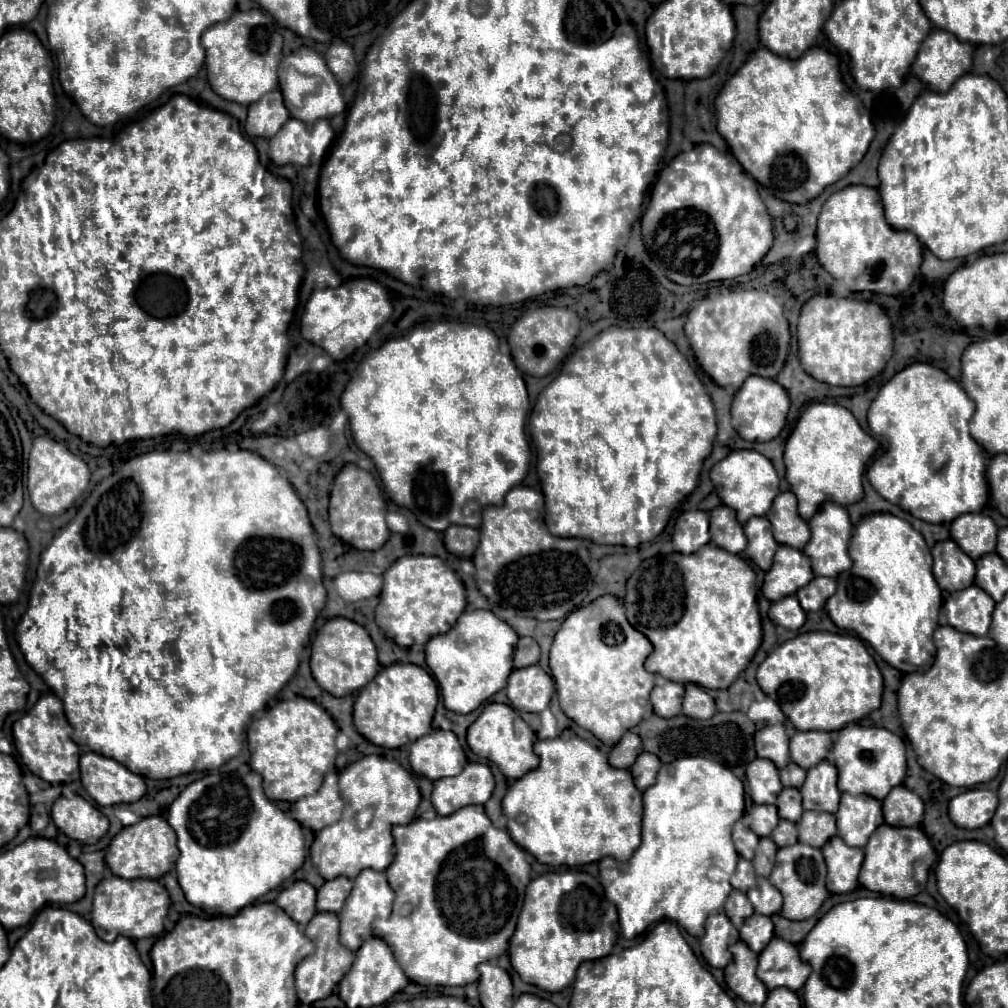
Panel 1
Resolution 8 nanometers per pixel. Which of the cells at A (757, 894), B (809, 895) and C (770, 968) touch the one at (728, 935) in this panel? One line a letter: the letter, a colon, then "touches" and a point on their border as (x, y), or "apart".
A: apart
B: apart
C: apart

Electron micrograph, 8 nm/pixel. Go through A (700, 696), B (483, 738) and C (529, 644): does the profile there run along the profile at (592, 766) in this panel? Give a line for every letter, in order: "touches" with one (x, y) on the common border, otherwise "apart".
A: apart
B: touches (532, 768)
C: apart

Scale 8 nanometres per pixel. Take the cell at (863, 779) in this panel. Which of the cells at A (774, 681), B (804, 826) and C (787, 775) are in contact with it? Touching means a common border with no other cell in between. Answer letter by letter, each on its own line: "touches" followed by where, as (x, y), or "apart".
A: touches (846, 725)
B: apart
C: apart

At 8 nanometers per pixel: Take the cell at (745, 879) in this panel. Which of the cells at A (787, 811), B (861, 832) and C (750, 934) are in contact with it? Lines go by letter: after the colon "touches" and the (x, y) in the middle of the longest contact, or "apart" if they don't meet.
A: apart
B: apart
C: apart

